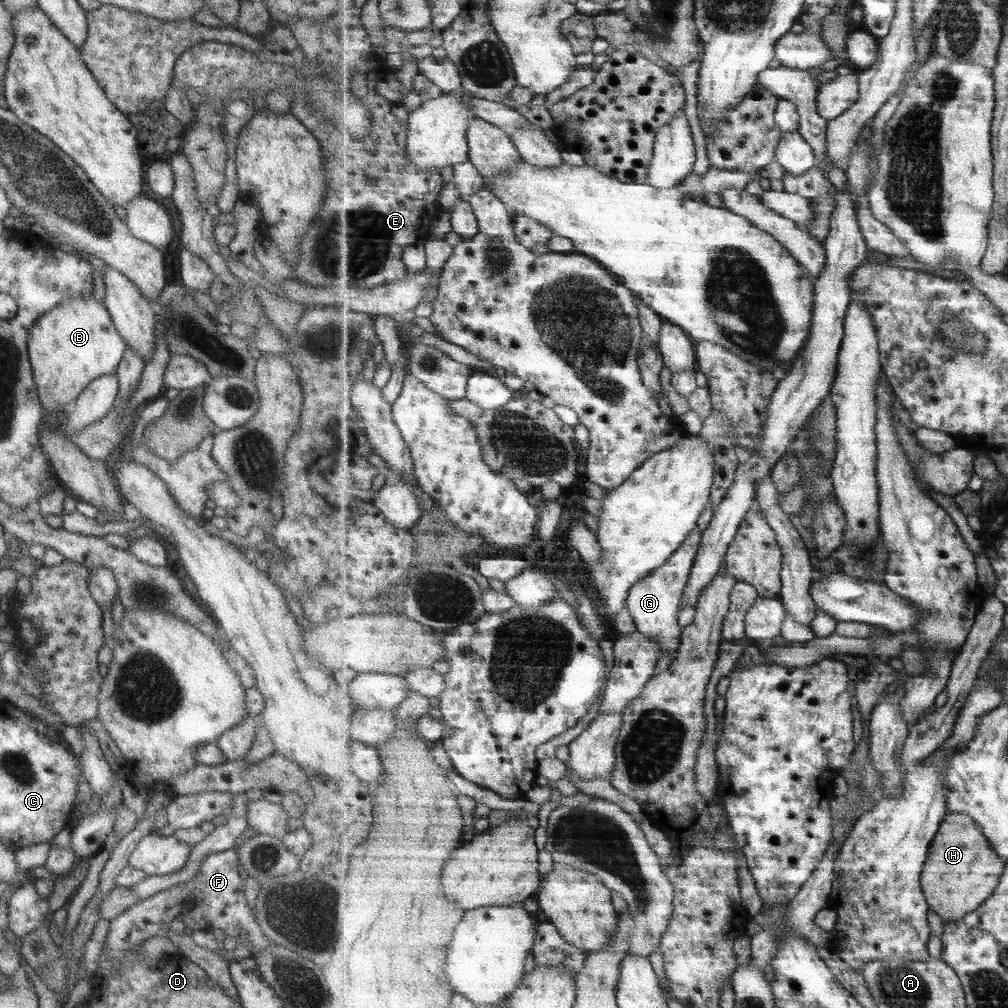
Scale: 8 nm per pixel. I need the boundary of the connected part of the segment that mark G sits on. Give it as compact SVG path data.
M699 528L689 535L686 542L681 545L679 550L669 558L667 564L655 569L651 574L643 577L641 581L635 582L628 590L627 600L625 605L629 615L635 626L635 630L649 635L655 639L663 648L664 654L675 652L674 658L678 654L680 647L681 636L683 628L679 626L679 611L683 604L683 596L685 594L686 586L690 581L690 574L693 565L695 564L695 557L699 552L699 547L703 538L703 533Z

